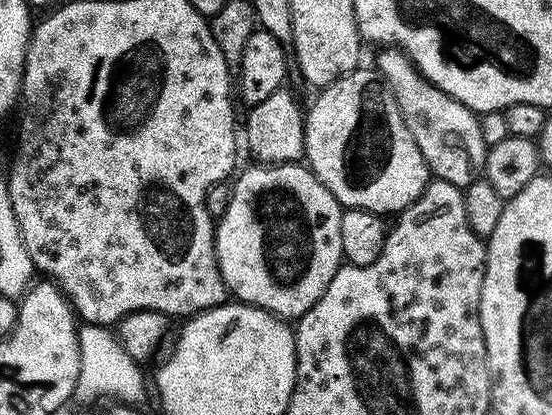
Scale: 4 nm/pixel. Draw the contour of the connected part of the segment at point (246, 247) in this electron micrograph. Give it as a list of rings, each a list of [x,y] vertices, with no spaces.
[[[298,162],[252,164],[238,176],[214,228],[214,251],[220,276],[224,276],[227,291],[237,301],[258,306],[283,320],[297,320],[324,296],[328,280],[332,280],[338,267],[343,265],[340,222],[344,208],[314,173]]]

